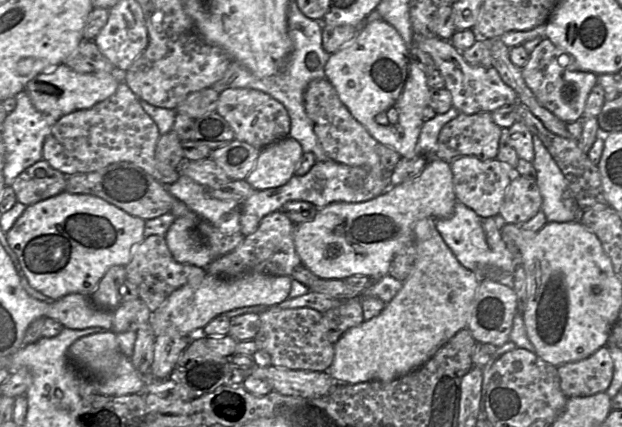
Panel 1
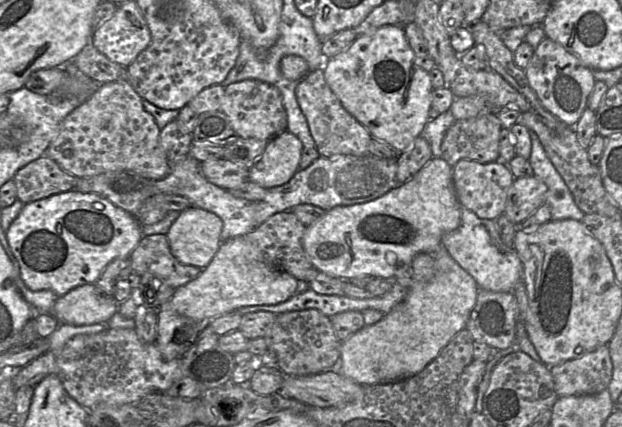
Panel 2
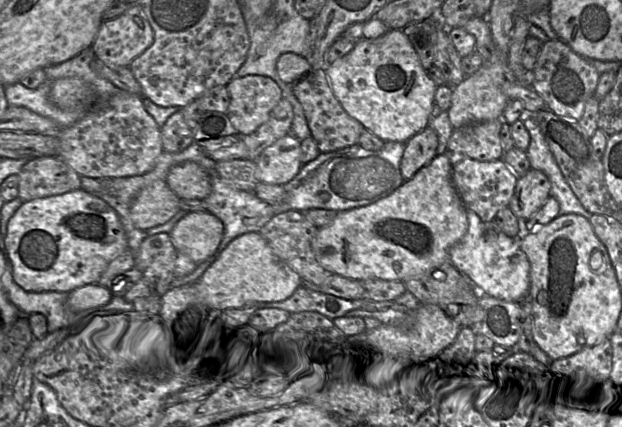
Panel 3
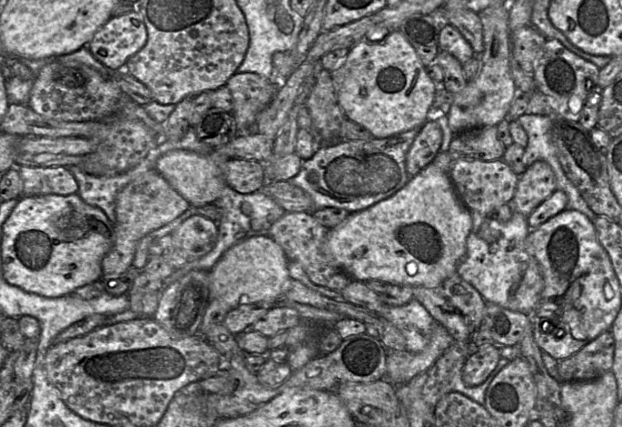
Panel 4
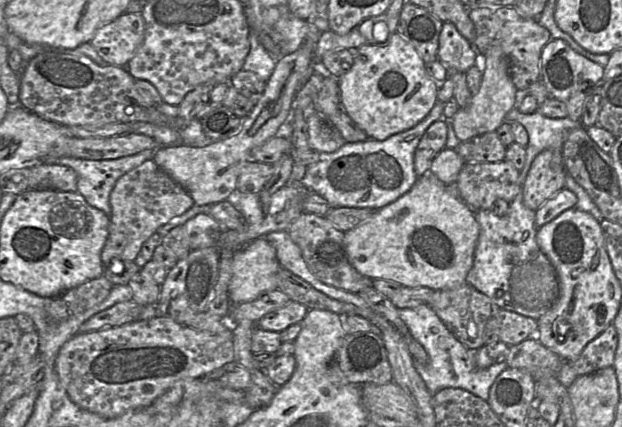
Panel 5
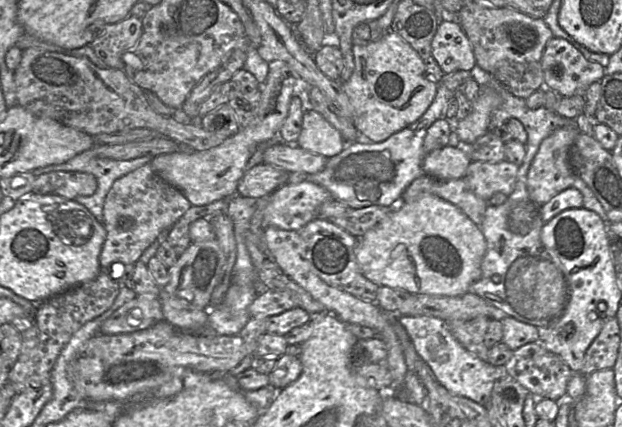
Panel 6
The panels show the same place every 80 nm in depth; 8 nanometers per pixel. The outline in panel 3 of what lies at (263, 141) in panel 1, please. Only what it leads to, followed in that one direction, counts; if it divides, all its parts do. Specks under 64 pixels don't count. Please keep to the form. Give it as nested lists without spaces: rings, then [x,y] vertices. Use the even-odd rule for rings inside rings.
[[[247,75],[231,79],[225,85],[230,103],[225,112],[234,128],[243,135],[255,131],[267,121],[282,99],[277,83],[269,77]]]

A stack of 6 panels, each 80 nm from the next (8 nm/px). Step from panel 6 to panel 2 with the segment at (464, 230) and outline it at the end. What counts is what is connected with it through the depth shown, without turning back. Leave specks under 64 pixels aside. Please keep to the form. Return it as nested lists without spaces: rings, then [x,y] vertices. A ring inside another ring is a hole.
[[[433,156],[412,178],[382,196],[359,204],[335,206],[308,225],[303,246],[309,259],[321,272],[351,280],[368,275],[394,279],[401,266],[407,265],[419,253],[434,254],[442,245],[444,234],[461,224],[461,207],[452,175],[452,167],[441,157]]]

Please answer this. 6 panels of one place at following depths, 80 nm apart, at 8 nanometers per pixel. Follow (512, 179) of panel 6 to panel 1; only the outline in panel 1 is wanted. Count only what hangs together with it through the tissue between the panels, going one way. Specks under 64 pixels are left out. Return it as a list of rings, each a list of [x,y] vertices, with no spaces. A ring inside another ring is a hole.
[[[461,156],[450,163],[456,199],[481,217],[498,217],[513,169],[499,160],[479,160],[474,156]]]

